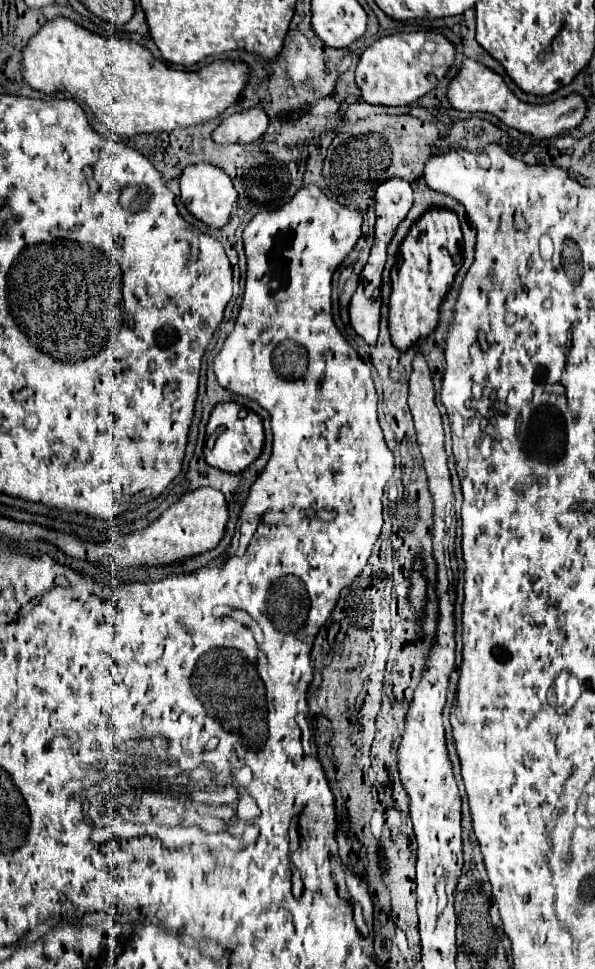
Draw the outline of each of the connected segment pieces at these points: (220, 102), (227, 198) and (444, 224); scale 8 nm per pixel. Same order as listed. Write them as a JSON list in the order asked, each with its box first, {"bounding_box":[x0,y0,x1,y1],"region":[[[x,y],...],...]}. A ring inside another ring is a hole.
[{"bounding_box":[22,17,248,137],"region":[[[54,17],[48,19],[38,33],[34,33],[22,49],[22,77],[24,81],[48,95],[64,93],[90,107],[90,111],[116,135],[132,137],[138,133],[172,131],[184,125],[198,125],[220,115],[228,105],[238,101],[244,85],[248,83],[248,67],[232,61],[214,61],[198,71],[178,71],[154,59],[152,53],[140,43],[127,39],[112,39],[90,33],[76,25],[72,19]]]},{"bounding_box":[180,163,236,227],"region":[[[198,163],[198,165],[188,165],[180,177],[180,189],[182,189],[182,203],[186,209],[206,223],[208,227],[224,227],[230,221],[232,207],[236,203],[236,189],[232,185],[232,179],[218,167],[208,165],[208,163]]]},{"bounding_box":[388,209,464,353],"region":[[[448,209],[426,211],[402,243],[400,265],[392,269],[388,329],[394,347],[398,347],[402,353],[408,351],[416,341],[426,339],[436,329],[440,319],[440,305],[452,289],[454,277],[462,267],[462,259],[464,241],[456,213]]]}]

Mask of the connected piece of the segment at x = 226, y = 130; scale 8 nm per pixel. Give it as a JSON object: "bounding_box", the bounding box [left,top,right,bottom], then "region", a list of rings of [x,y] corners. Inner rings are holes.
{"bounding_box":[212,105,268,145],"region":[[[256,105],[248,111],[234,113],[226,117],[212,133],[212,139],[220,145],[224,143],[252,143],[262,137],[268,129],[268,115],[266,111]]]}

